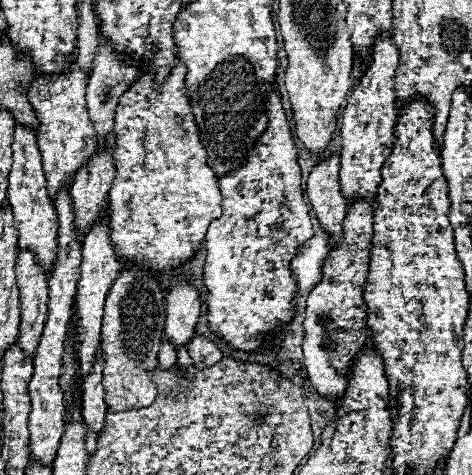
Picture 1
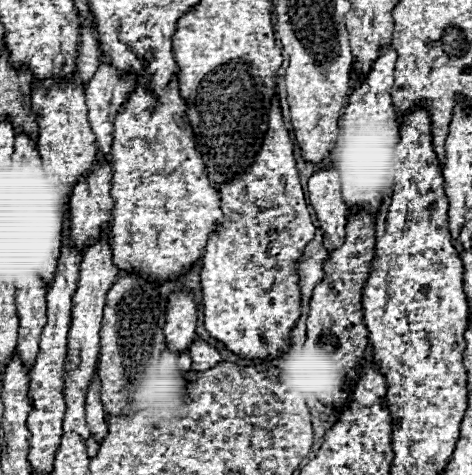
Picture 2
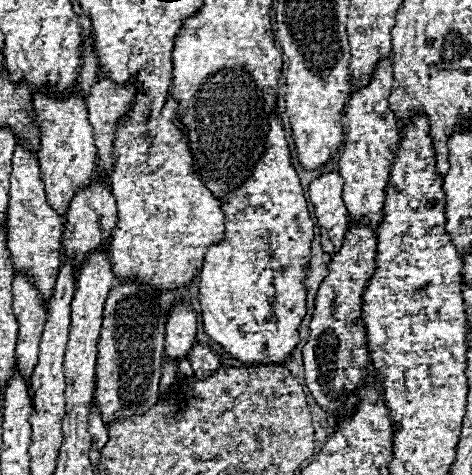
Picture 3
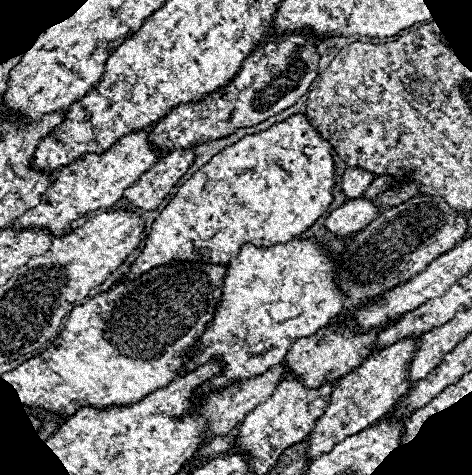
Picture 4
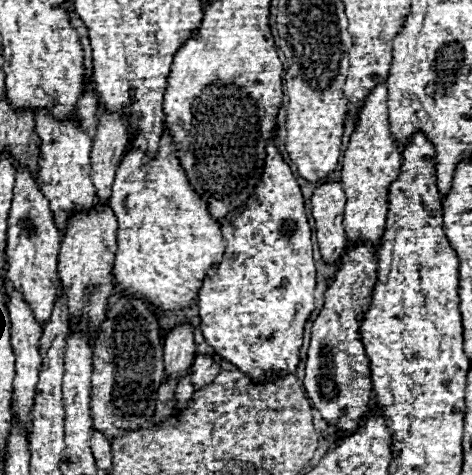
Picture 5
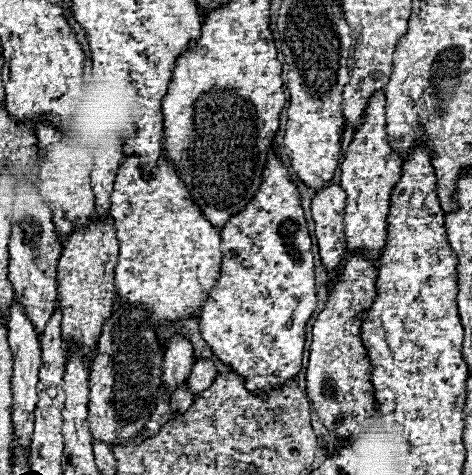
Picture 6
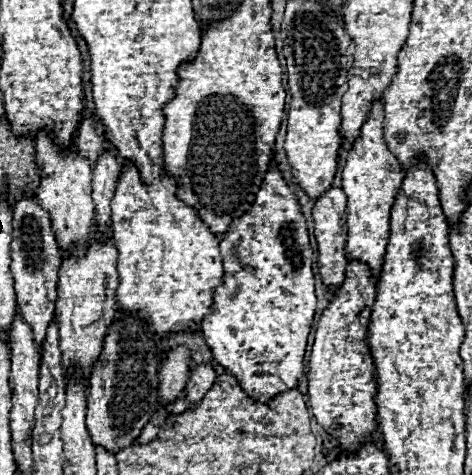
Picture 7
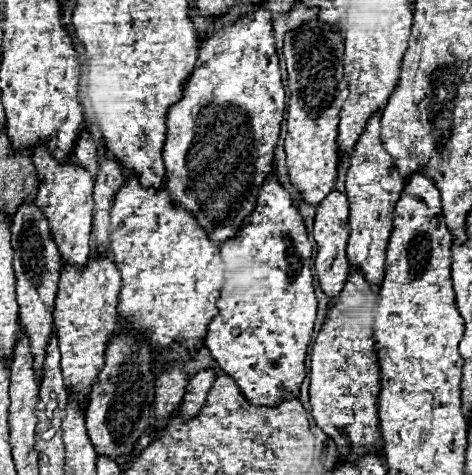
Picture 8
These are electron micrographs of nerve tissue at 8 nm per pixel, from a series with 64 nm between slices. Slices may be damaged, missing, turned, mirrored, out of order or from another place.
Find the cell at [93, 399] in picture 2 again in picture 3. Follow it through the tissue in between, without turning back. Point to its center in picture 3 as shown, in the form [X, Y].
[99, 430]

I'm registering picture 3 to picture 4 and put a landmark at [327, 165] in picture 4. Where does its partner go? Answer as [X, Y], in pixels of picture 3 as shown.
[235, 354]

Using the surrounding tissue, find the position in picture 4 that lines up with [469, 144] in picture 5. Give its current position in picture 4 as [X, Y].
[17, 115]

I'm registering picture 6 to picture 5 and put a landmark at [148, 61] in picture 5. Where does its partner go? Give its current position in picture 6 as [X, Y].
[148, 61]

